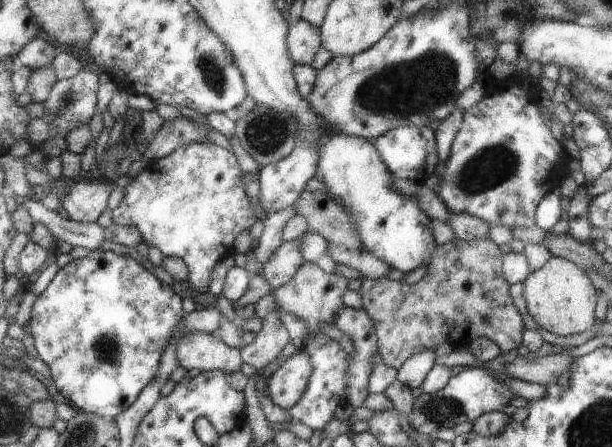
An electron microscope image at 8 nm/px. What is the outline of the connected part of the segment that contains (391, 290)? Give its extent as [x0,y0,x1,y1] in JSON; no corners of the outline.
[360,237,524,370]

